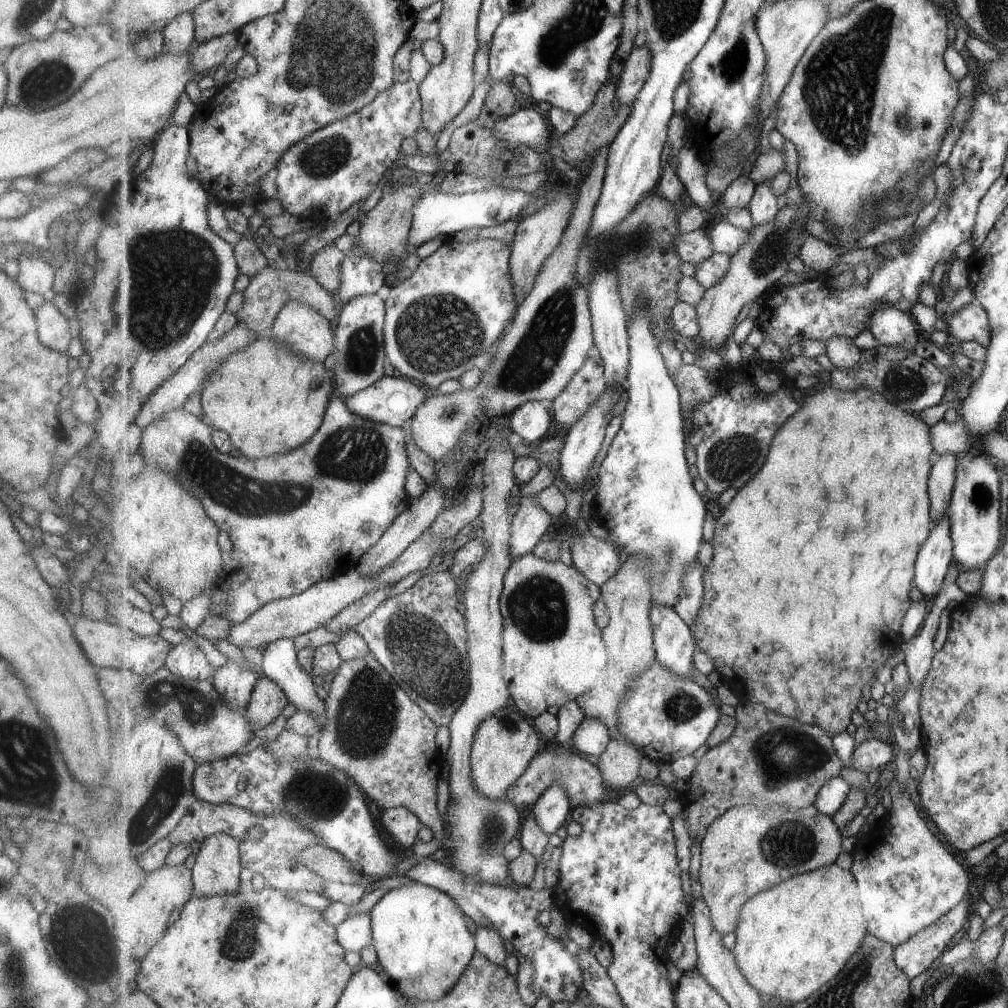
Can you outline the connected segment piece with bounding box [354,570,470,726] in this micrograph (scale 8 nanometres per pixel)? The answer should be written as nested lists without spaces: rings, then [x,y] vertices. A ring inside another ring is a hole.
[[[439,571],[421,577],[403,593],[385,601],[368,619],[354,629],[361,633],[370,652],[393,675],[393,678],[439,725],[447,725],[463,706],[470,689],[470,658],[468,622],[459,612],[456,576],[451,571]]]

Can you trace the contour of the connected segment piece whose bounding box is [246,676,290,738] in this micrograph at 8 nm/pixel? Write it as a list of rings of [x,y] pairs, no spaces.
[[[264,676],[255,685],[246,716],[252,722],[252,730],[260,738],[275,718],[281,716],[283,708],[289,704],[285,691],[269,677]]]

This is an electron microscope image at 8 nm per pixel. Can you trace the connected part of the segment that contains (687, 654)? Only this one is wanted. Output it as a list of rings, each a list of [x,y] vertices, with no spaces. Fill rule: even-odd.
[[[653,605],[651,612],[654,629],[654,646],[656,658],[663,666],[670,668],[679,676],[691,678],[691,672],[697,669],[693,662],[693,655],[697,652],[694,632],[688,622],[676,611],[675,607],[669,605]]]

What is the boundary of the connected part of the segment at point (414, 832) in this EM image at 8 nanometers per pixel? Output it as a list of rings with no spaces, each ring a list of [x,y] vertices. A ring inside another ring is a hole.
[[[385,809],[380,816],[382,830],[403,849],[413,848],[423,826],[421,819],[409,809]]]

